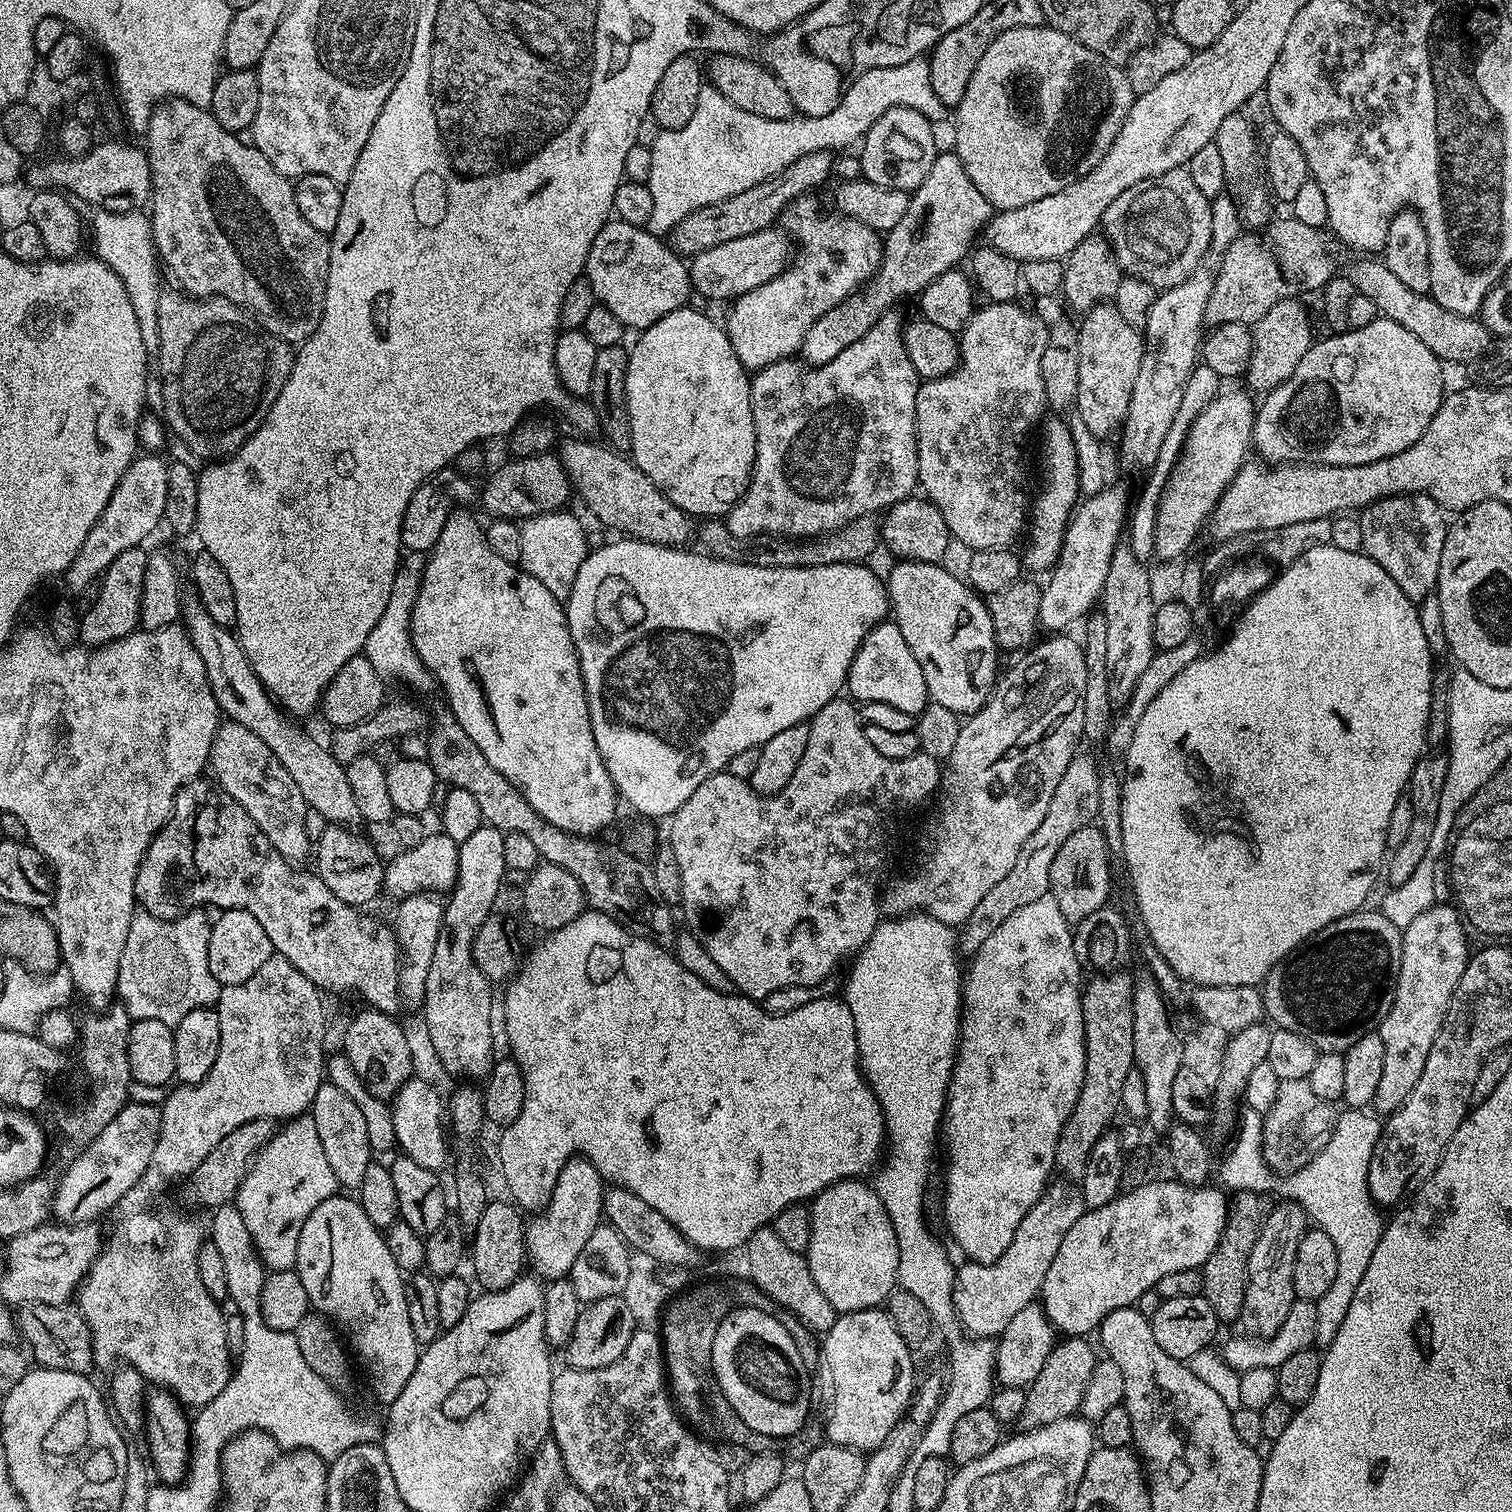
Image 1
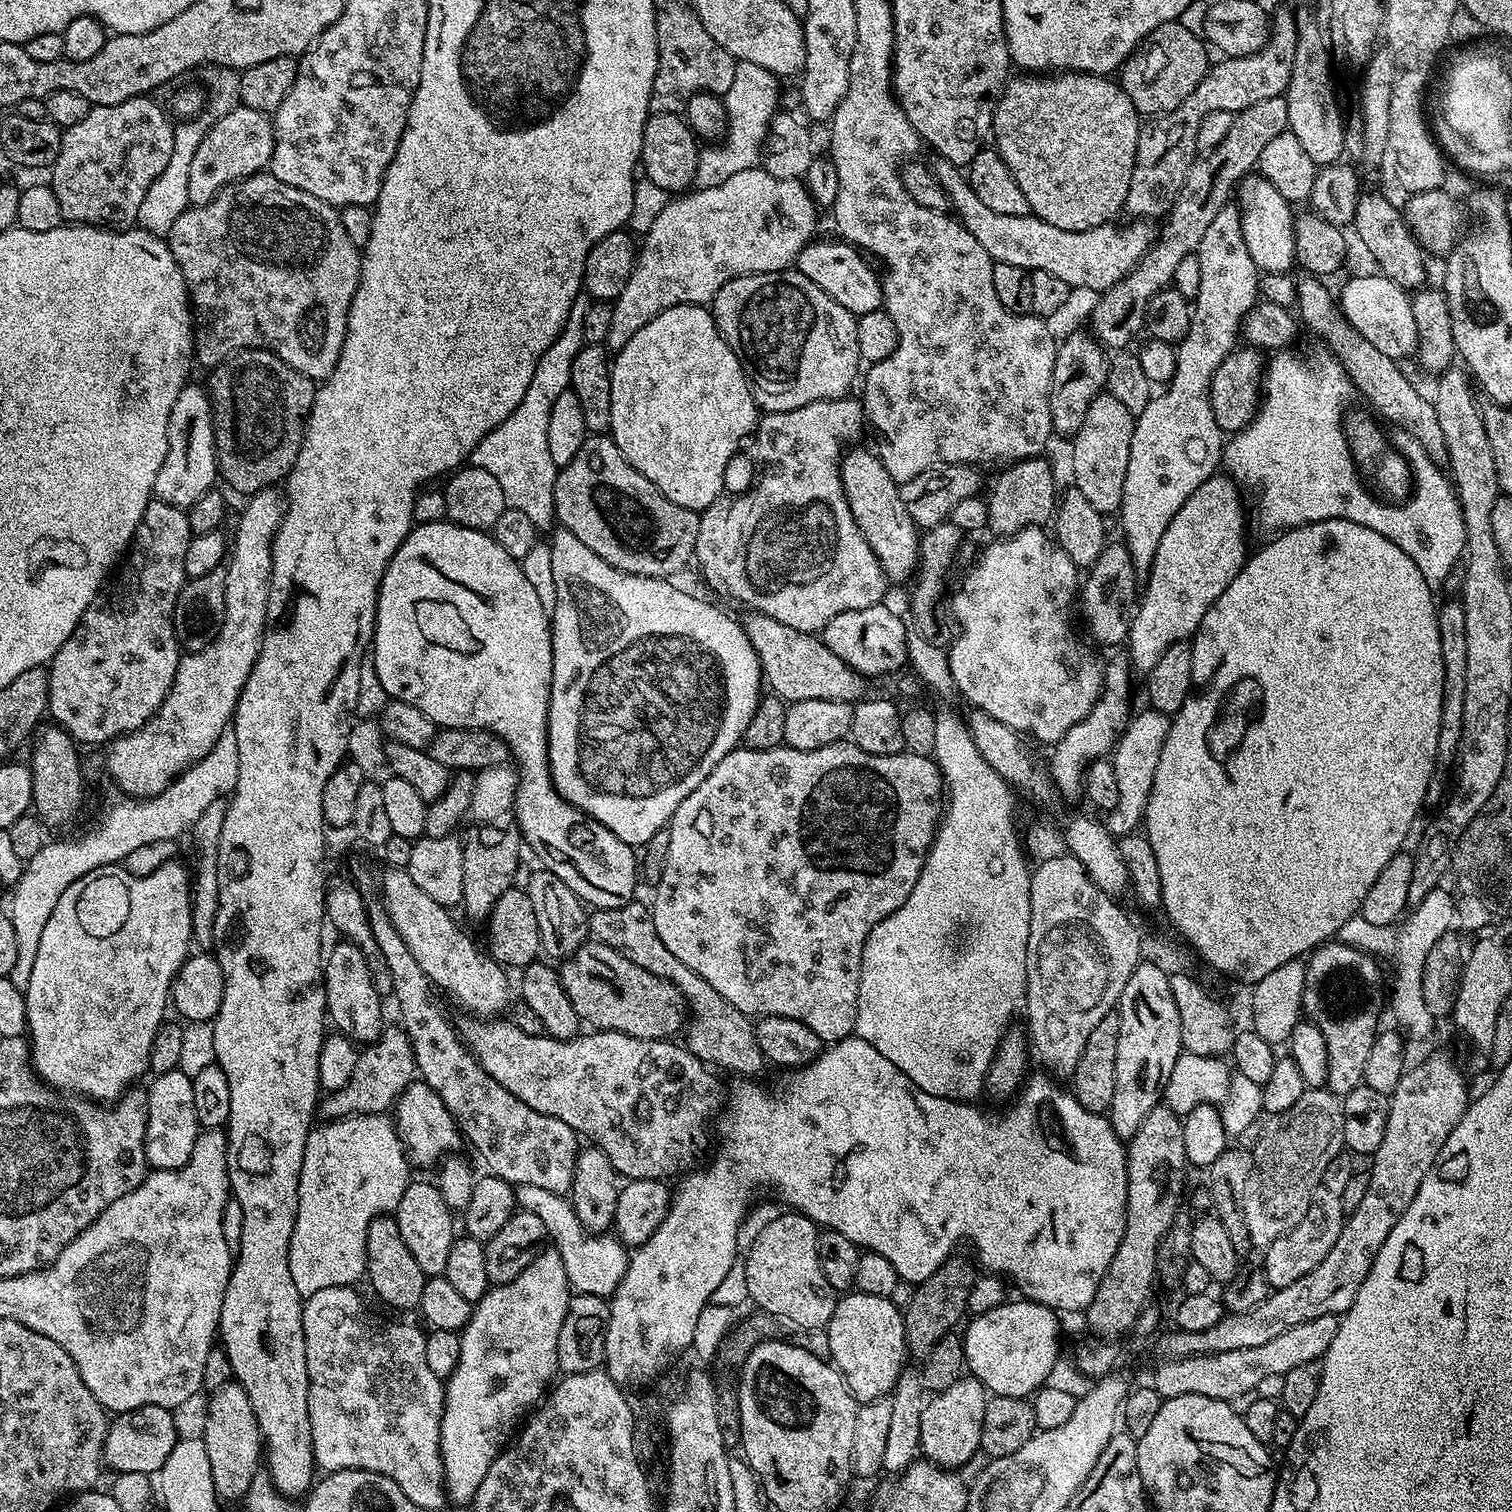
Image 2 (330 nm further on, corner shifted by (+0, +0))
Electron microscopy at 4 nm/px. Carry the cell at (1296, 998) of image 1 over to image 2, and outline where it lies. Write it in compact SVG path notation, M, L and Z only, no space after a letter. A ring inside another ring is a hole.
M1325 942L1307 957L1304 969L1306 982L1302 990L1303 1015L1318 1030L1322 1030L1322 1038L1326 1038L1326 1054L1328 1055L1327 1089L1341 1098L1349 1096L1361 1087L1366 1070L1366 1057L1370 1055L1370 1046L1374 1046L1374 1038L1380 1024L1380 1007L1385 1007L1384 984L1380 981L1380 968L1376 965L1375 955L1358 950L1354 946L1346 946L1339 942Z

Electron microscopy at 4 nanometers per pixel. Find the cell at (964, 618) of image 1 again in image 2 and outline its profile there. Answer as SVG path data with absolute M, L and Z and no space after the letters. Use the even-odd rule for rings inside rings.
M851 448L843 453L840 461L840 481L848 499L850 514L854 514L854 522L858 522L866 542L870 542L870 550L874 550L889 581L911 581L918 568L921 533L910 514L906 514L906 506L902 506L900 485L890 478L890 474L886 474L886 466L882 466L875 451Z

